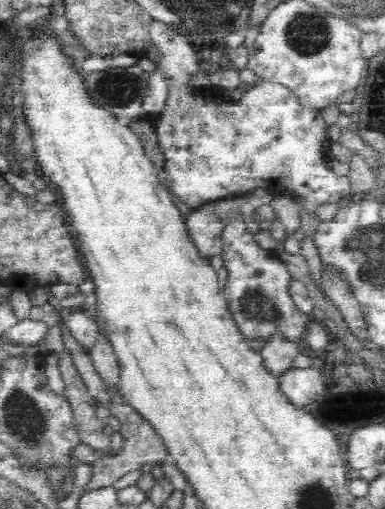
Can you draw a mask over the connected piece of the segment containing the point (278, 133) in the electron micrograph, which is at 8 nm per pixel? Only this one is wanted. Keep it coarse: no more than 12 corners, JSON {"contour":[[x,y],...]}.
{"contour":[[152,20],[169,81],[156,134],[188,208],[289,191],[350,196],[321,111],[276,83],[190,86],[195,51]]}

